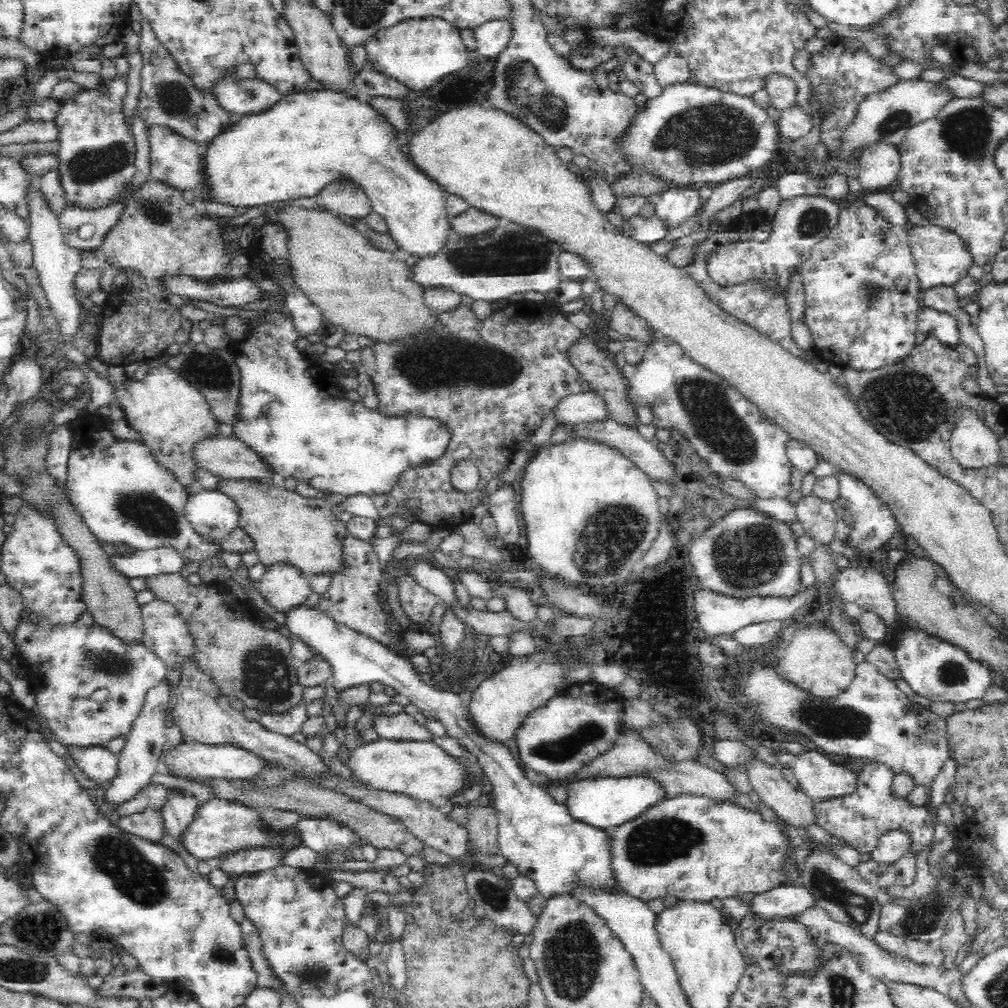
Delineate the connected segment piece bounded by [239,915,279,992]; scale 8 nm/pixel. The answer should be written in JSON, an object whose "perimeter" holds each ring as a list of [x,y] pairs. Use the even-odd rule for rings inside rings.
{"perimeter":[[[246,915],[239,920],[239,925],[241,926],[243,948],[248,952],[253,969],[258,971],[257,984],[259,984],[259,986],[268,986],[268,988],[272,988],[277,992],[279,986],[277,986],[277,984],[273,982],[273,978],[269,976],[267,964],[265,964],[264,957],[262,957],[262,953],[260,953],[259,932],[256,925],[252,923]]]}

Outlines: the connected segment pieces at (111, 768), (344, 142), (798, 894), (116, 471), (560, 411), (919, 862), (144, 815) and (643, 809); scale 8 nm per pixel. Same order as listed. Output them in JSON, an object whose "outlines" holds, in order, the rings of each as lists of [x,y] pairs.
{"outlines":[[[[92,746],[69,751],[77,765],[94,784],[108,784],[118,774],[118,759],[105,746]]],[[[333,88],[283,95],[282,100],[260,116],[246,116],[204,149],[213,199],[234,207],[292,202],[316,197],[326,186],[350,182],[364,192],[372,211],[386,220],[388,233],[399,247],[417,257],[438,252],[449,229],[445,190],[428,177],[408,154],[402,152],[398,130],[370,98]]],[[[800,881],[778,885],[766,892],[753,894],[749,900],[750,910],[768,918],[798,916],[818,906],[818,898]]],[[[88,414],[86,416],[78,417],[72,421],[72,452],[70,452],[70,459],[68,464],[68,492],[66,494],[66,499],[71,503],[71,507],[78,513],[78,516],[85,523],[85,525],[90,529],[90,532],[102,541],[118,541],[126,544],[130,544],[138,550],[146,550],[150,548],[160,548],[162,546],[167,547],[178,547],[180,553],[182,553],[182,558],[184,560],[194,560],[195,562],[202,562],[206,556],[216,556],[216,552],[220,546],[218,541],[210,542],[209,538],[203,538],[198,535],[195,530],[191,527],[191,524],[187,521],[185,517],[185,504],[187,501],[187,494],[185,490],[181,488],[179,484],[169,474],[163,472],[156,461],[152,459],[151,452],[145,446],[142,446],[138,440],[126,439],[121,440],[114,437],[110,431],[104,428],[105,422],[100,420],[93,414]]],[[[594,391],[570,393],[552,408],[556,424],[576,424],[608,419],[603,400]]],[[[925,845],[923,848],[924,849],[918,853],[918,858],[916,858],[916,872],[912,884],[909,884],[908,886],[898,885],[886,888],[893,898],[905,897],[914,900],[914,897],[927,893],[937,884],[937,880],[930,873],[929,865],[927,863],[931,845]]],[[[148,807],[143,812],[121,816],[115,823],[115,827],[122,832],[138,836],[158,843],[165,830],[161,814],[157,810],[150,810]]],[[[624,775],[600,777],[590,782],[568,784],[566,806],[577,819],[599,829],[612,830],[632,822],[669,800],[669,792],[656,775]]]]}

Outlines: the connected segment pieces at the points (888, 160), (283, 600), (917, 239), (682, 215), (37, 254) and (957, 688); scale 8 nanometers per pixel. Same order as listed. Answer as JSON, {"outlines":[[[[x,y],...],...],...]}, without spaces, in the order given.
{"outlines":[[[[874,144],[858,159],[858,182],[862,190],[878,193],[880,188],[890,185],[900,171],[897,149],[887,144]]],[[[287,564],[266,569],[257,585],[266,604],[278,614],[290,614],[303,606],[311,593],[306,577]]],[[[934,224],[909,226],[904,232],[909,237],[917,285],[922,292],[937,286],[953,286],[960,278],[967,275],[973,264],[973,258],[964,249],[962,241],[954,232]]],[[[670,185],[667,190],[662,190],[662,192],[654,194],[648,200],[654,204],[655,215],[669,228],[680,226],[680,224],[695,216],[695,213],[702,205],[702,196],[700,196],[698,187],[693,185]]],[[[37,186],[31,201],[29,240],[33,247],[33,267],[40,273],[42,287],[52,303],[52,309],[56,317],[61,321],[64,333],[64,342],[69,345],[72,336],[79,330],[82,324],[83,310],[79,302],[79,290],[76,288],[76,273],[83,267],[82,256],[78,251],[70,249],[62,239],[62,231],[59,229],[59,220],[48,211],[48,207],[42,201],[40,188]]],[[[911,630],[902,645],[894,647],[896,661],[902,678],[918,695],[930,699],[933,704],[945,702],[967,703],[969,700],[982,699],[986,690],[996,681],[986,667],[966,657],[956,647],[946,644],[923,632]]]]}

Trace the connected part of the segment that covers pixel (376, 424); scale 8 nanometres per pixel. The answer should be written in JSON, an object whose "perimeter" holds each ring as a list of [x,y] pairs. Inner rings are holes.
{"perimeter":[[[272,308],[270,310],[272,314],[266,320],[249,321],[249,337],[244,336],[231,343],[230,349],[240,369],[242,386],[242,420],[234,426],[234,433],[272,464],[278,474],[282,477],[294,475],[298,480],[304,478],[314,488],[322,491],[378,496],[389,494],[407,470],[435,462],[446,454],[452,440],[452,427],[440,418],[410,413],[386,416],[377,409],[366,407],[362,400],[350,402],[350,395],[342,396],[340,392],[338,400],[320,400],[316,384],[310,384],[304,358],[292,348],[292,343],[298,339],[292,330],[292,319],[288,313],[280,314]]]}

